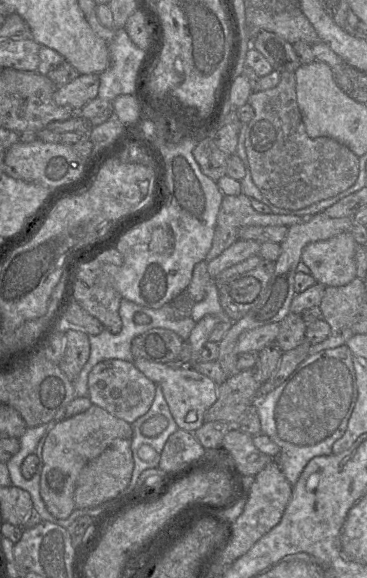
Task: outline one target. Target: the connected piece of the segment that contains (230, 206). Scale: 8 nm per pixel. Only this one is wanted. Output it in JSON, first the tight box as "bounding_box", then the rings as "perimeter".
{"bounding_box":[205,194,310,262],"perimeter":[[[244,194],[224,195],[215,227],[213,243],[205,261],[210,262],[219,256],[224,250],[234,244],[238,239],[238,232],[247,226],[287,226],[302,223],[310,216],[294,216],[281,214],[261,214],[257,212],[251,205],[250,198]]]}

